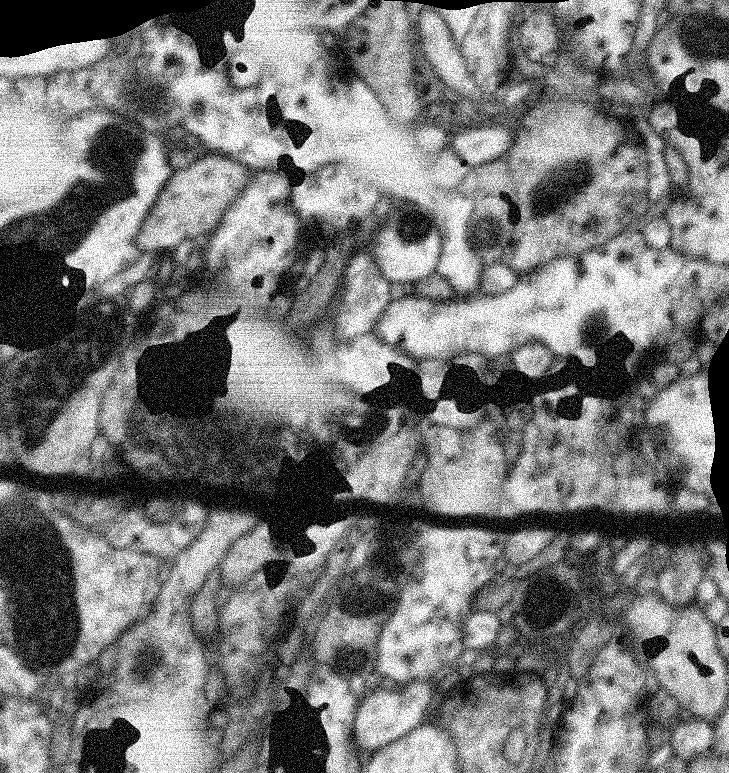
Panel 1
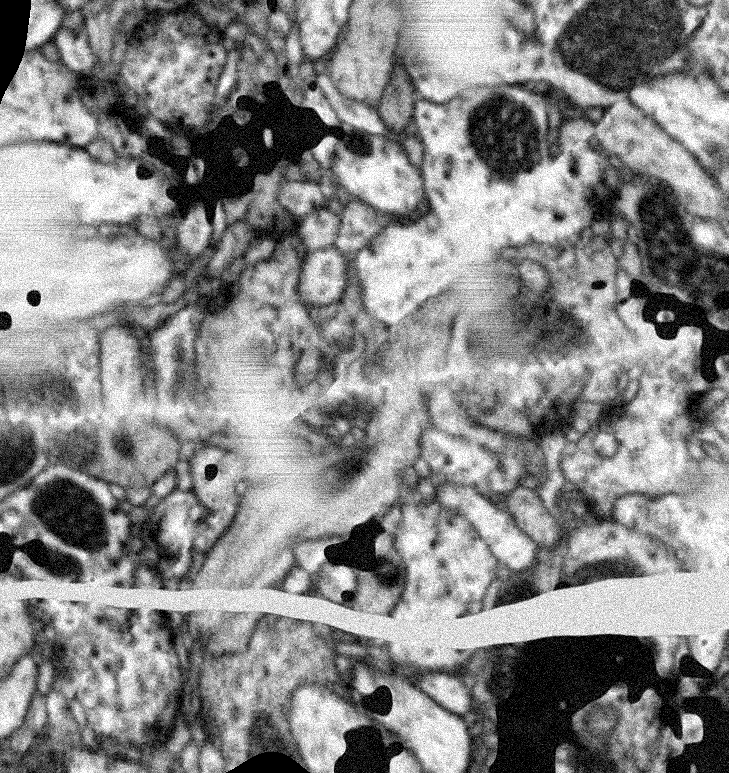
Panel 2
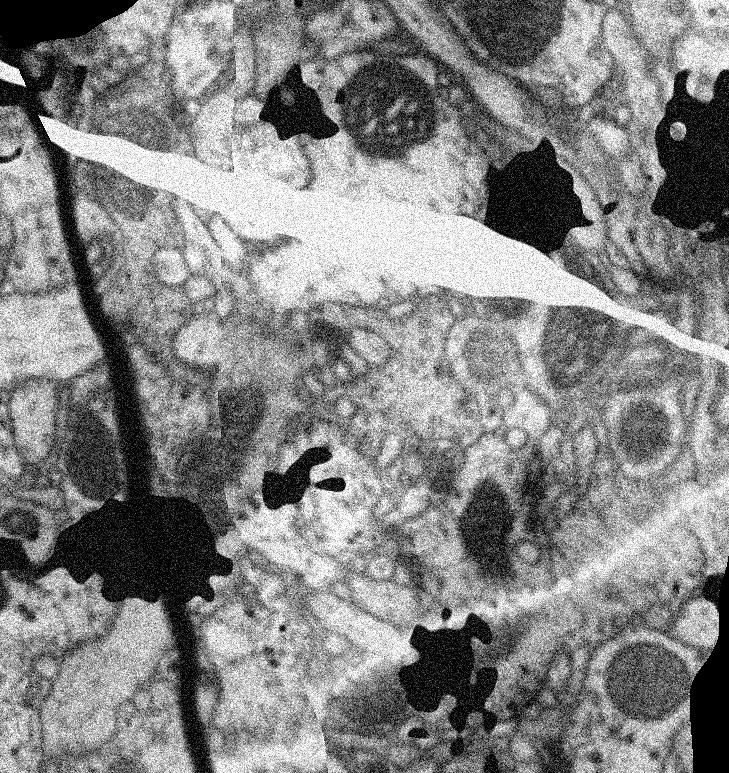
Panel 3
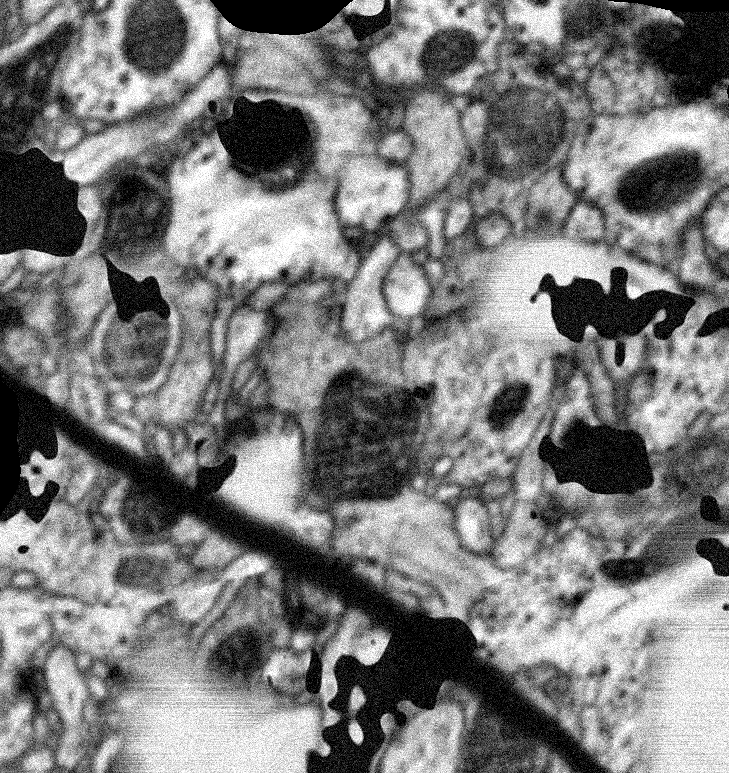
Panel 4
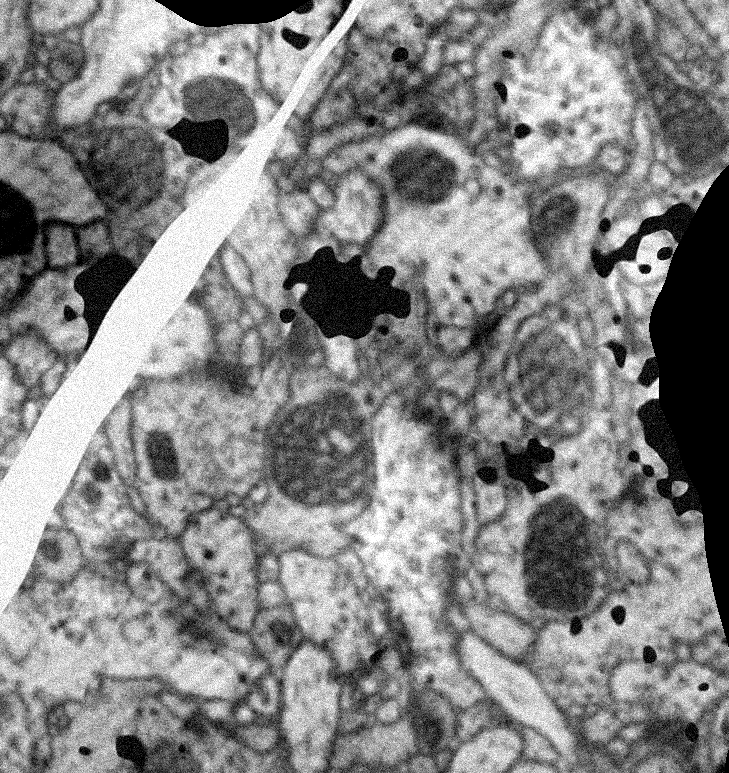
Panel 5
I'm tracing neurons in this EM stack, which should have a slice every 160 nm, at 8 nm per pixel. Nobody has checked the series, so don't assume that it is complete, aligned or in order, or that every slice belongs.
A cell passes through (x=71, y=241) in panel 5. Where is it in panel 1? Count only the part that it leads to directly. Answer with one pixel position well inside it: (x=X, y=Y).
(x=530, y=361)

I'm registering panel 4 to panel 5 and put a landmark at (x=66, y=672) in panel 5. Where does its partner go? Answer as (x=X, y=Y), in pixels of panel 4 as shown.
(x=551, y=646)

